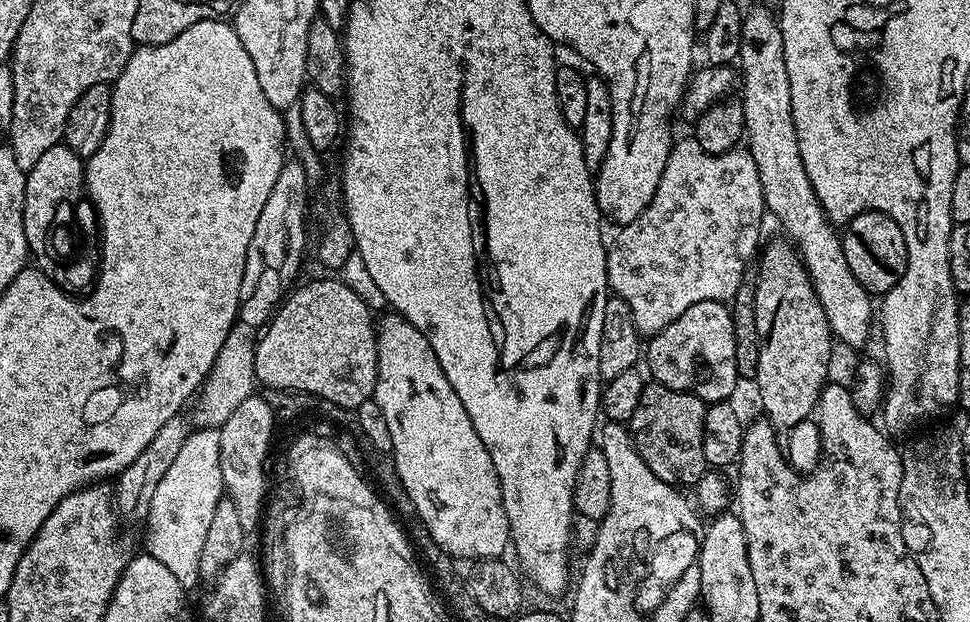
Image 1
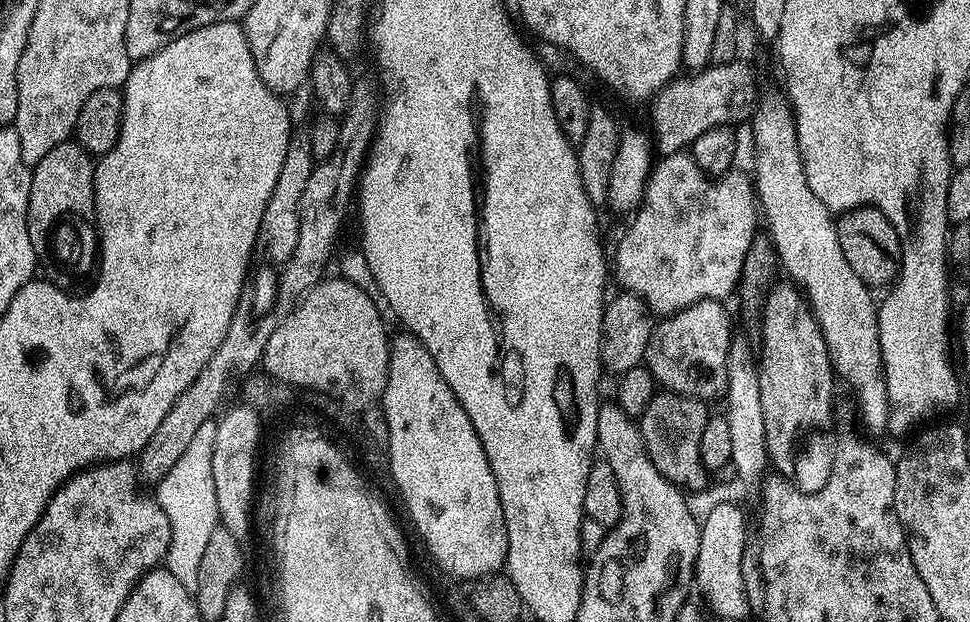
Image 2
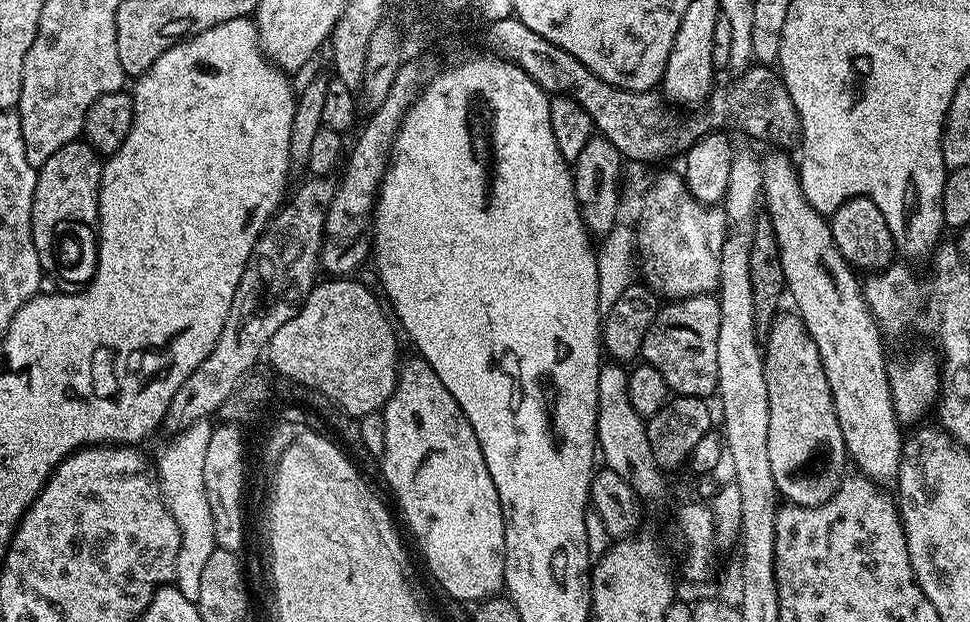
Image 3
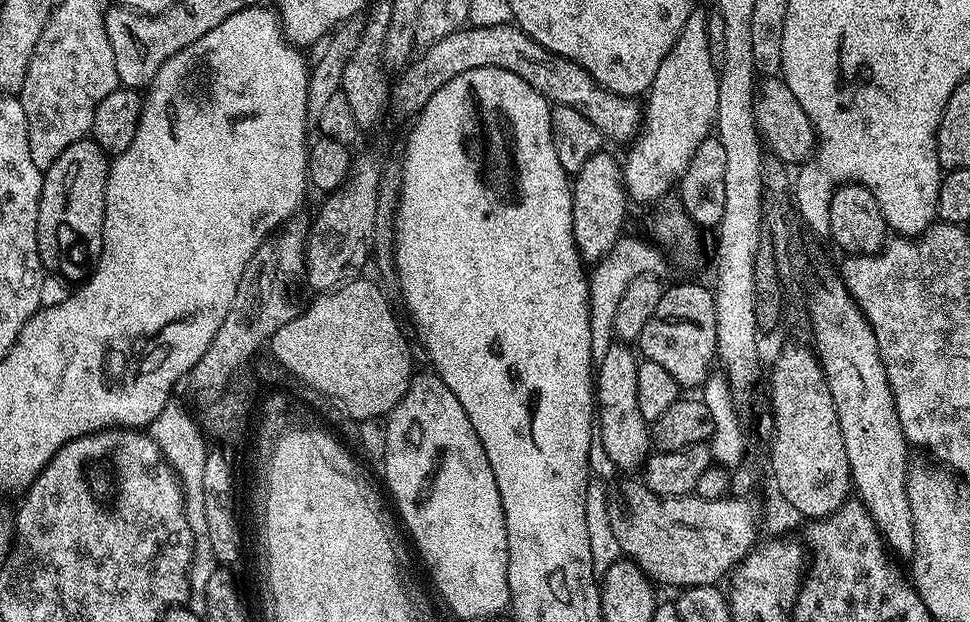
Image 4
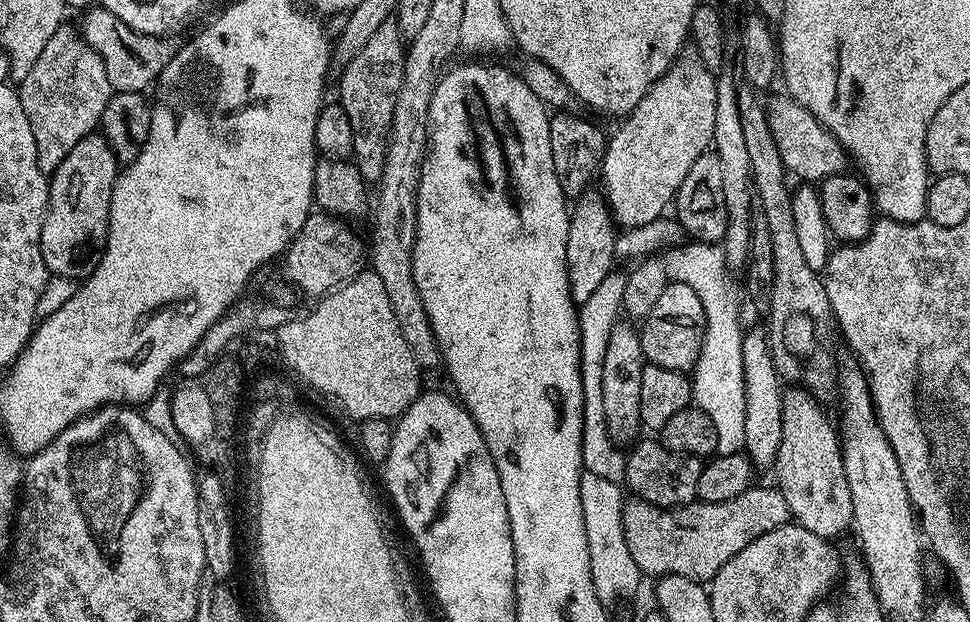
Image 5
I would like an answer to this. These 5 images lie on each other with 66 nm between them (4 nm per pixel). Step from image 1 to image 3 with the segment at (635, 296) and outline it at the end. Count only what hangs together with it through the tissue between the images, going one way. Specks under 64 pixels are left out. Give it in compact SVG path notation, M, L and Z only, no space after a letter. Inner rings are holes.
M679 171L662 173L647 187L642 216L636 227L638 272L643 283L661 297L668 296L664 298L672 300L715 293L720 286L720 251L725 235L726 217L723 207L709 206L697 200L684 183L683 175Z

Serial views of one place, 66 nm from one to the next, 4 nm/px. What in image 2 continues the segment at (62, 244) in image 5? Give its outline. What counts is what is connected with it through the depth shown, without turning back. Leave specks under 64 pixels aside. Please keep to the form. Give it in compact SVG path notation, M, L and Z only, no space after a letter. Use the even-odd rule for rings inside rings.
M72 138L54 146L54 150L46 154L46 158L42 158L34 165L28 203L28 229L30 242L34 246L37 257L44 258L49 255L48 235L54 221L62 216L88 214L93 211L95 173L93 156Z

